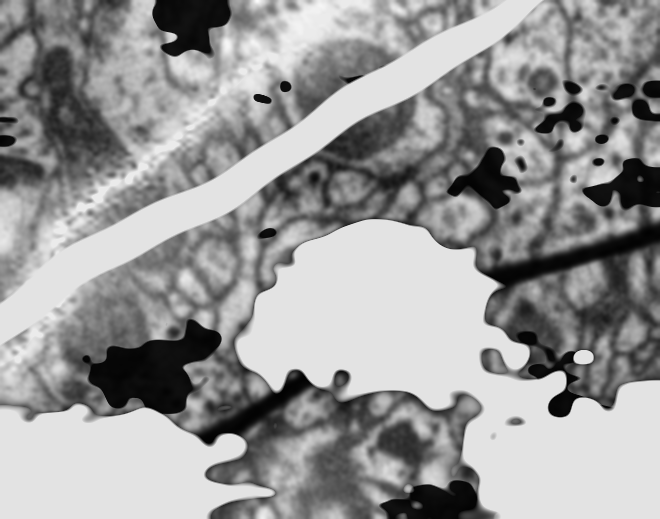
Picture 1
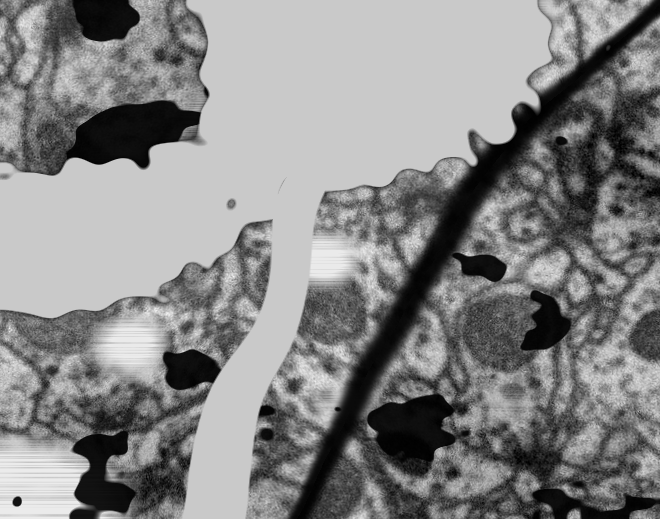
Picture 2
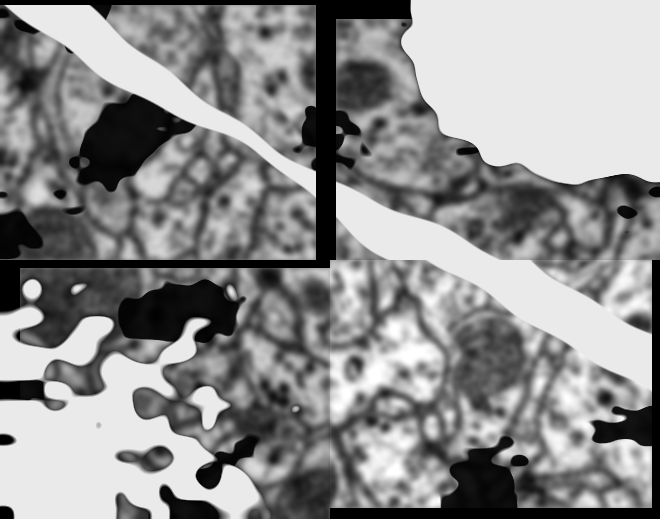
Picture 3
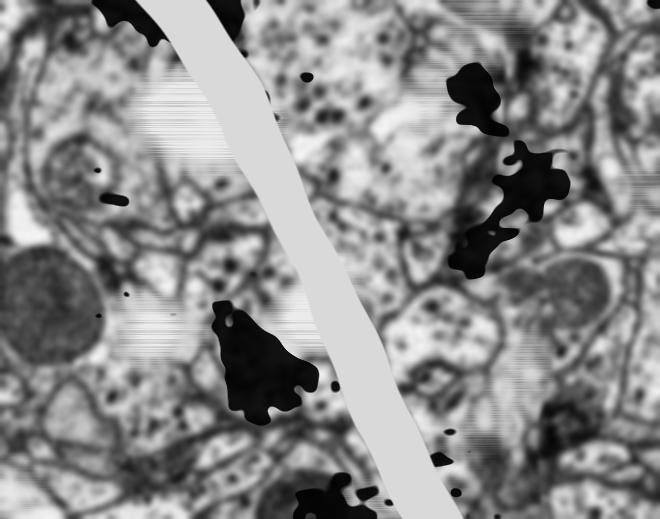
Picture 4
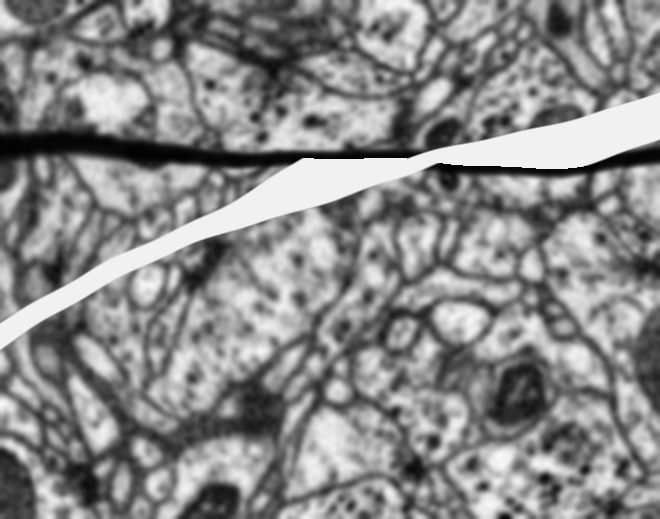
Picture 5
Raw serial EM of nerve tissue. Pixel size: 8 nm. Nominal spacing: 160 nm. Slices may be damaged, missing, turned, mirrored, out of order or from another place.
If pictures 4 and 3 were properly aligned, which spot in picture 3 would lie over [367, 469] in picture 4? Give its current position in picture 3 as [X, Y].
[365, 449]

